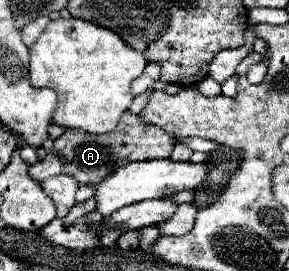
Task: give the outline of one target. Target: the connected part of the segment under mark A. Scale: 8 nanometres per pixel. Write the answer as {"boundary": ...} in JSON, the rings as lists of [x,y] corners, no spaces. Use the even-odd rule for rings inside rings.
{"boundary":[[[127,111],[119,121],[119,127],[111,133],[93,135],[81,129],[67,129],[59,139],[55,139],[55,149],[49,151],[45,159],[29,167],[29,177],[41,183],[51,175],[69,173],[79,183],[91,183],[95,179],[103,179],[103,175],[109,175],[111,171],[115,171],[115,167],[121,167],[123,163],[165,159],[171,155],[171,151],[173,151],[173,139],[161,127],[149,125],[143,121],[141,115]]]}

